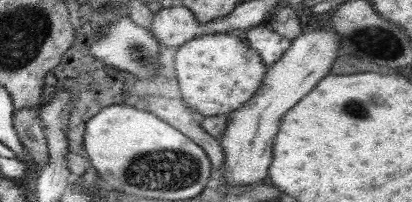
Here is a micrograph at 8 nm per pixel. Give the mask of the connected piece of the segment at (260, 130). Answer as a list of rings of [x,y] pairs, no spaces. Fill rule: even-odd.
[[[331,28],[308,30],[291,40],[291,46],[280,59],[267,68],[258,91],[236,111],[229,114],[222,137],[223,181],[228,186],[258,182],[268,175],[272,161],[272,141],[278,133],[282,115],[296,105],[328,74],[342,52],[339,33]]]

